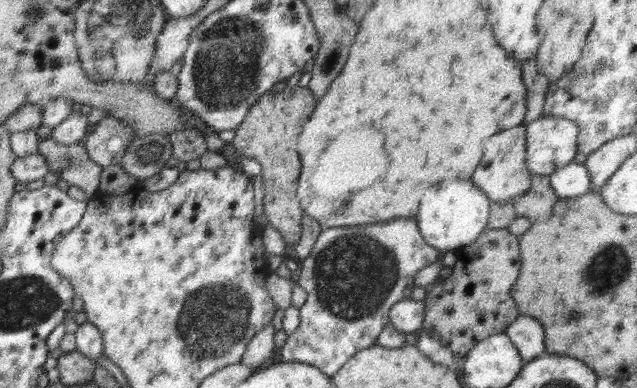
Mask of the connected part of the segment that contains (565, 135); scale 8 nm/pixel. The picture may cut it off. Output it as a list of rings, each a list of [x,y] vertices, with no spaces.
[[[543,116],[525,126],[526,169],[531,175],[550,175],[577,154],[578,126],[566,118]]]

